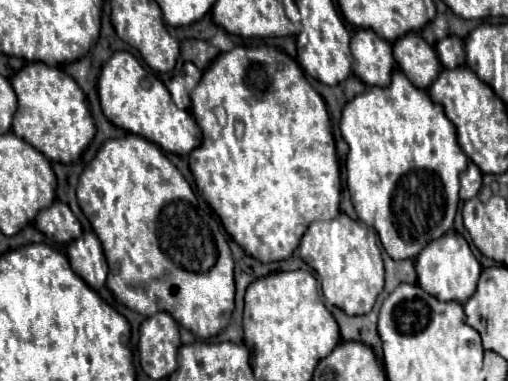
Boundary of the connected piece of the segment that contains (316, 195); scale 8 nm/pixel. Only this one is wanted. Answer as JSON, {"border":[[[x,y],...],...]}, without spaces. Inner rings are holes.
{"border":[[[268,44],[236,46],[230,52],[222,52],[212,60],[192,92],[192,114],[204,134],[202,144],[188,154],[196,188],[246,254],[260,262],[290,258],[310,222],[330,220],[340,214],[342,180],[328,108],[294,58]],[[216,106],[220,106],[216,111],[224,126],[218,124],[212,112]]]}

